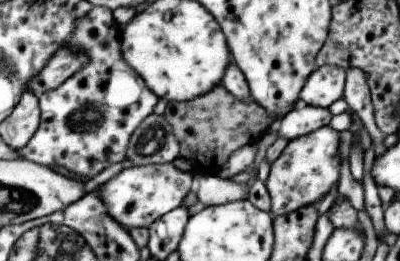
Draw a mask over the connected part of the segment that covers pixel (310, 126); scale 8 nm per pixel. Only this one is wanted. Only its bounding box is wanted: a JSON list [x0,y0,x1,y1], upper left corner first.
[275,104,332,140]

